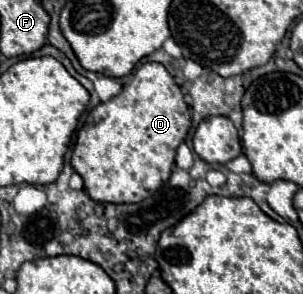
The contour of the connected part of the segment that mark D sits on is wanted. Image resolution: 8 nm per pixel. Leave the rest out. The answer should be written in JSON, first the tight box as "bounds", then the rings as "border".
{"bounds":[70,63,190,203],"border":[[[144,63],[134,71],[132,79],[124,85],[120,95],[100,103],[88,113],[84,125],[76,133],[76,145],[70,163],[74,171],[84,179],[84,191],[94,201],[140,203],[168,181],[176,157],[176,147],[184,141],[188,127],[190,109],[184,103],[184,95],[174,83],[172,75],[160,63]]]}

